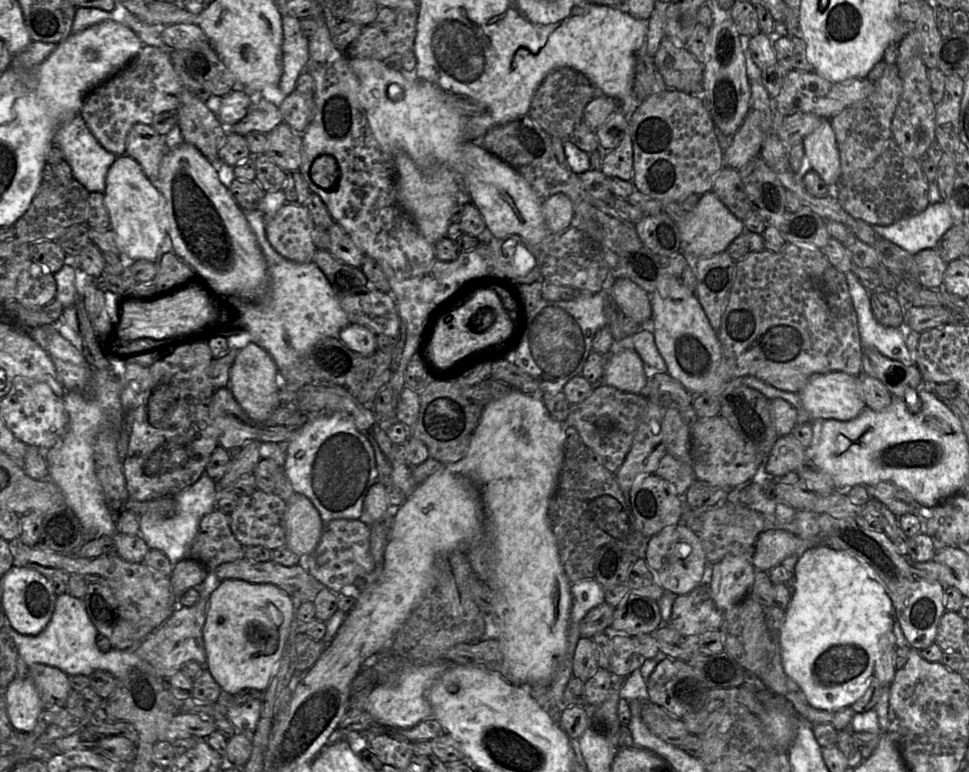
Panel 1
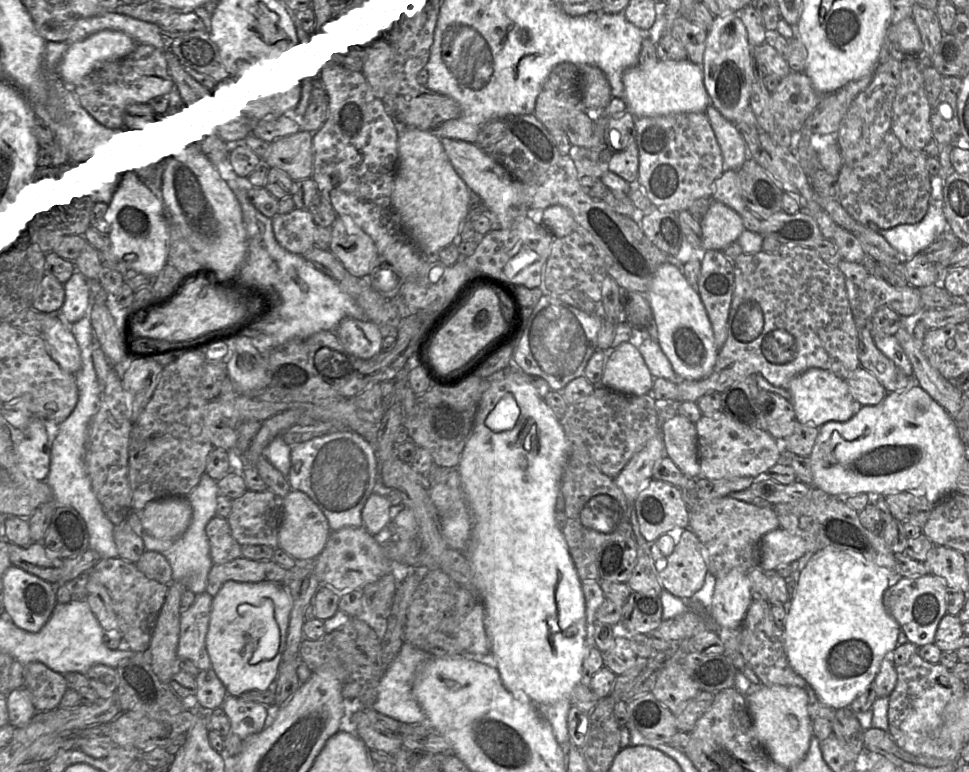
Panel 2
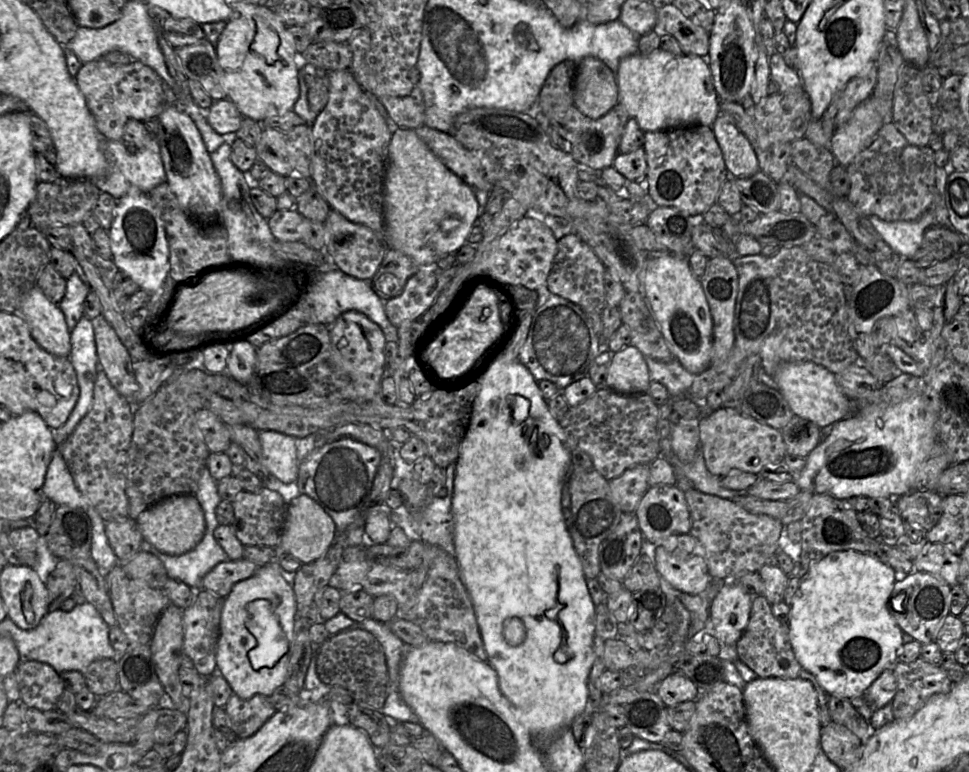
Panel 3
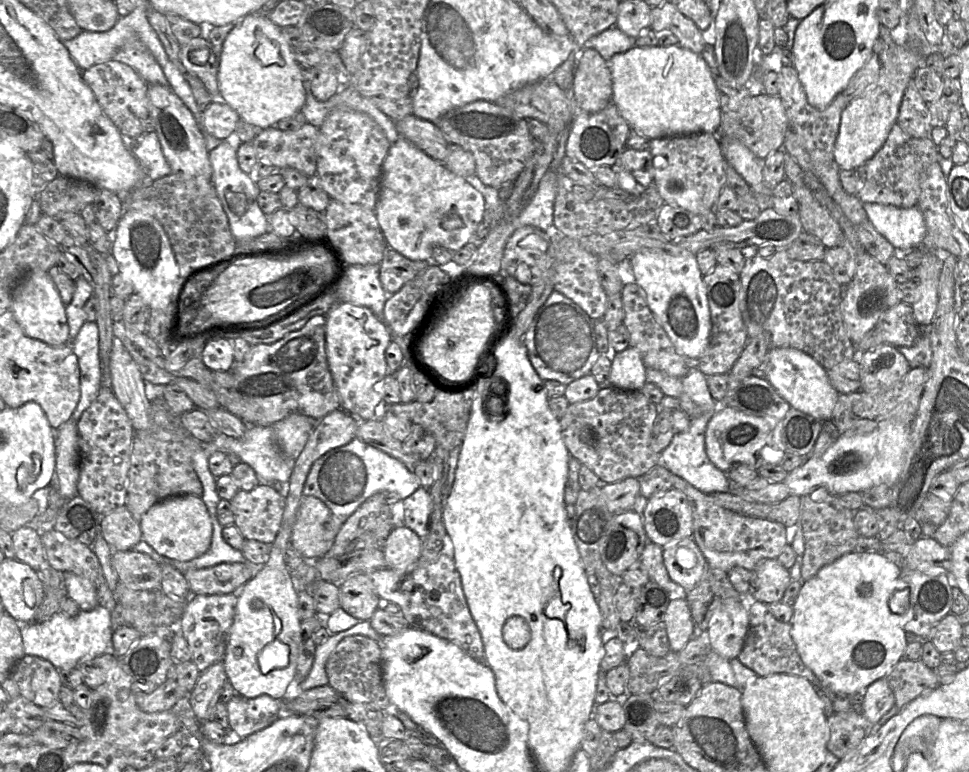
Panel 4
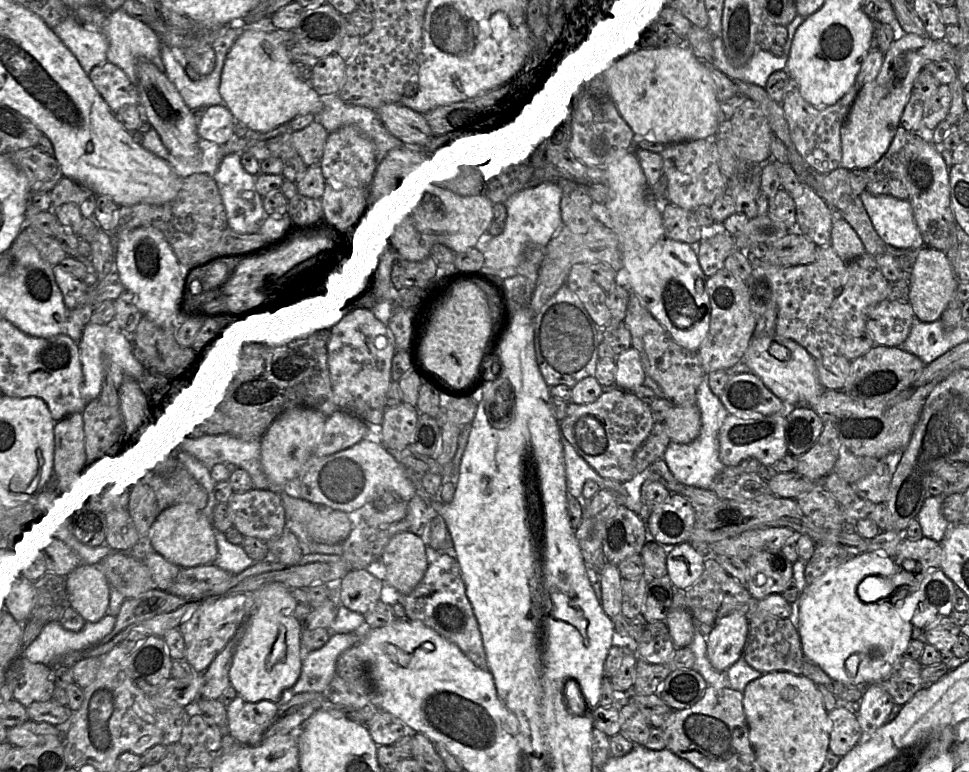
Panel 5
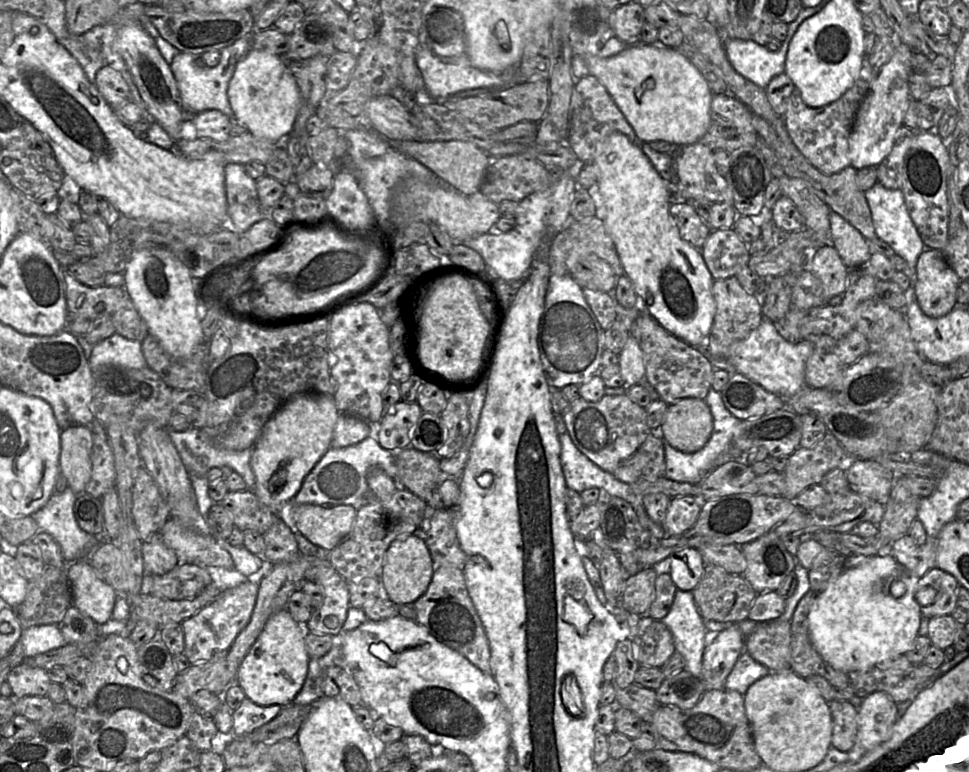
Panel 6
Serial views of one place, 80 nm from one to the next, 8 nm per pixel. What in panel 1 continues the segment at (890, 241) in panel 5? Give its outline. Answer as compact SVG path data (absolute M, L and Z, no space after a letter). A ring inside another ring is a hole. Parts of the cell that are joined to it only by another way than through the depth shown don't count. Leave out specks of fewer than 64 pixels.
M947 202L929 204L921 213L900 219L887 226L872 225L879 237L883 237L915 255L927 248L936 248L941 237L953 225Z

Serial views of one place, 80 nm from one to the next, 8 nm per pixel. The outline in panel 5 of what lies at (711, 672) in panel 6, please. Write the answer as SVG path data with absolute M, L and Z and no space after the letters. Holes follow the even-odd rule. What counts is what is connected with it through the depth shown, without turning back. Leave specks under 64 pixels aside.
M733 612L720 618L706 637L707 657L714 669L727 671L741 658L748 634L748 616Z

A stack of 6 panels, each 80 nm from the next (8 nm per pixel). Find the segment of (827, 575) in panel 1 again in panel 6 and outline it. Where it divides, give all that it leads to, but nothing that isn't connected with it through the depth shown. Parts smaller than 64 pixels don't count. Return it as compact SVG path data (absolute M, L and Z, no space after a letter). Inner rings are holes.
M885 549L883 553L878 553L877 555L867 557L862 563L854 567L844 569L843 572L824 591L817 594L810 607L808 613L808 632L813 647L823 658L823 660L830 664L834 669L840 670L847 674L851 672L866 672L884 661L895 660L900 656L905 656L905 654L913 648L913 643L918 636L918 630L922 619L920 607L916 602L915 595L918 592L918 581L923 577L924 576L920 578L910 576L894 559L894 557L889 554L889 549ZM893 581L901 581L904 583L905 593L902 596L894 597L890 594L890 586Z

